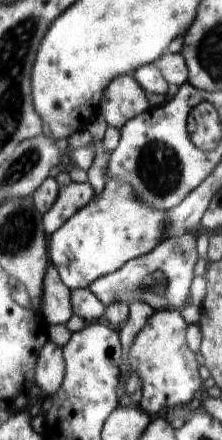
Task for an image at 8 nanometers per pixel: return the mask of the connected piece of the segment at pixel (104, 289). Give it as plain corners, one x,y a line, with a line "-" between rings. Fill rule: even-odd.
183,232
179,236
163,240
149,254
127,262
125,266
121,266
121,270
105,274
97,282
93,282
89,290
97,294
105,306
119,302
131,306
135,302
141,302
149,304
155,312
159,312
159,308
179,308
187,300
191,276
195,276
193,264
195,264
195,236
191,232

